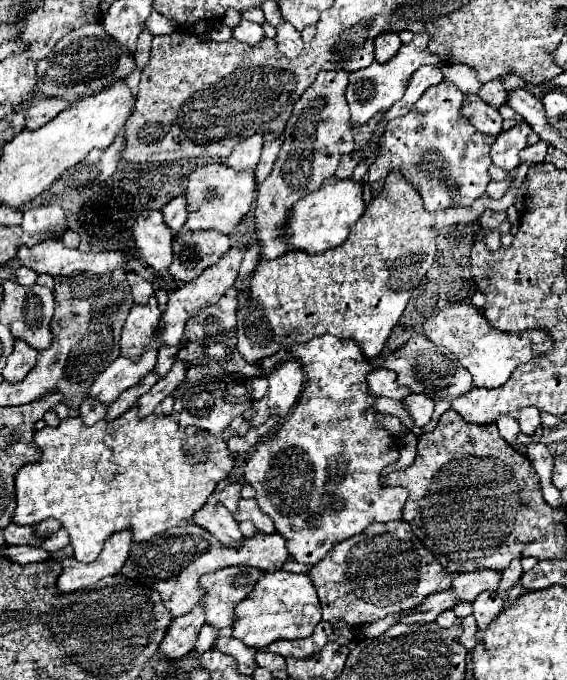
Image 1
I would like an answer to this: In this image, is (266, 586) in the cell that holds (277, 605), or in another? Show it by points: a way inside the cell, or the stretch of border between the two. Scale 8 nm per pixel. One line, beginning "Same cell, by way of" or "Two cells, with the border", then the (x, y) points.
Same cell, by way of (272, 595)

